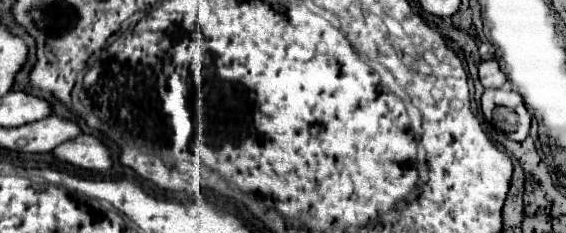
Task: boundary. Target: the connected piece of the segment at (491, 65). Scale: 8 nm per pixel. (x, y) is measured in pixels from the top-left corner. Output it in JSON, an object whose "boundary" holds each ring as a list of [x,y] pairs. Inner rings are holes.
{"boundary":[[[485,60],[479,64],[479,80],[483,88],[501,88],[505,84],[505,74],[499,68],[497,60]]]}

